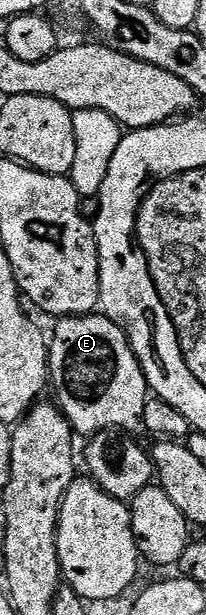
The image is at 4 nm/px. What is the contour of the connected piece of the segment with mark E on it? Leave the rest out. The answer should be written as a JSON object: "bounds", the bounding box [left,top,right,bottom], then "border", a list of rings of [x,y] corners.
{"bounds":[48,314,149,438],"border":[[[102,314],[62,317],[56,324],[48,343],[50,383],[74,433],[89,438],[101,430],[138,429],[149,389],[124,330]]]}

